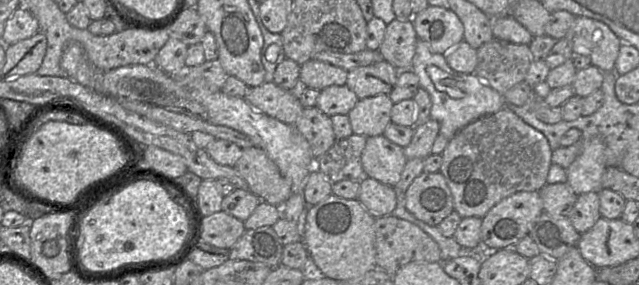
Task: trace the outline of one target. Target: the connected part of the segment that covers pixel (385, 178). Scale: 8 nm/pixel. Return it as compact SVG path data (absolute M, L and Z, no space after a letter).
M383 134L367 138L361 162L365 176L396 187L407 162L404 148Z

